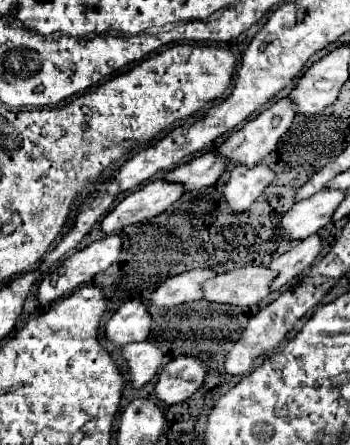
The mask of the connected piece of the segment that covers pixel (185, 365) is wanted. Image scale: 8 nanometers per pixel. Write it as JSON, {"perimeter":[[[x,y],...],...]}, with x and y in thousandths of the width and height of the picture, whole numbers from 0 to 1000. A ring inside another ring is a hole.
{"perimeter":[[[517,798],[483,811],[454,834],[454,856],[443,865],[443,888],[471,910],[517,906],[540,897],[591,847],[591,825],[569,802]]]}

